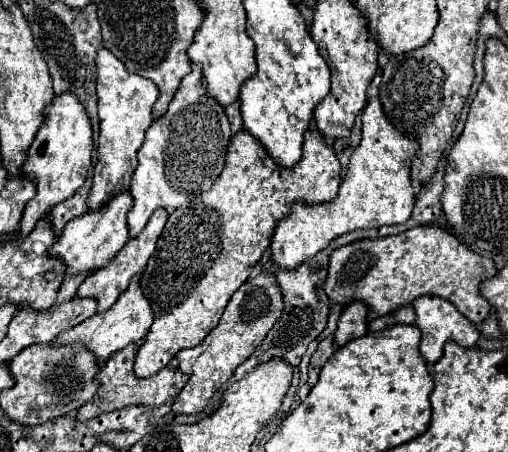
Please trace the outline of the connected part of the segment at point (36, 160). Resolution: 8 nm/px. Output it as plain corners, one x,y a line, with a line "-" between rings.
61,93
53,97
49,109
45,111
45,125
37,133
33,145
29,147
27,161
23,165
23,173
37,183
37,193
25,205
23,219
19,225
21,237
29,235
35,223
41,217
45,217
51,211
51,207
69,199
85,183
87,169
91,165
91,151
93,151
91,121
81,101
77,101
73,93

